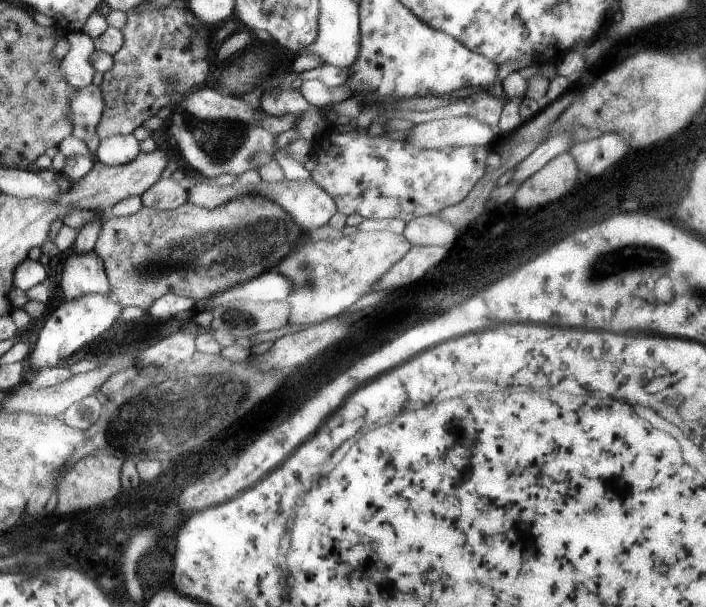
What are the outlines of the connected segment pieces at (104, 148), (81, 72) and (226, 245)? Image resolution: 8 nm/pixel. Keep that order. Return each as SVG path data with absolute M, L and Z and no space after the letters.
M132 134L111 135L99 141L93 158L100 163L124 165L139 154L139 142Z
M83 32L67 33L64 36L70 44L67 54L61 60L64 81L74 89L91 83L94 70L89 54L94 48L92 38Z
M246 194L236 196L234 199L228 200L223 204L218 204L213 208L205 208L192 205L191 203L183 203L177 208L160 211L151 207L141 207L137 212L126 217L107 217L107 220L100 224L100 229L94 242L93 251L99 258L102 258L102 265L105 267L106 277L111 286L111 295L122 307L137 307L144 312L150 308L153 302L157 301L165 293L173 293L180 297L187 297L197 302L197 305L203 304L215 293L221 293L232 286L237 285L241 281L249 281L250 278L257 277L261 272L265 273L281 258L285 257L287 252L291 250L291 246L297 242L299 238L299 225L294 221L281 205L275 201L258 194Z

